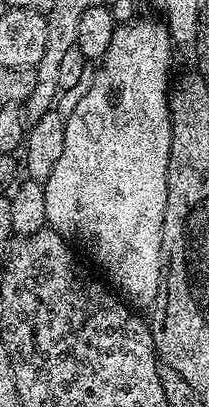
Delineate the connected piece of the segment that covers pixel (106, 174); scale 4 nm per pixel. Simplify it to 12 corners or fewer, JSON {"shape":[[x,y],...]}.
{"shape":[[119,24],[47,226],[138,311],[162,282],[170,31]]}

